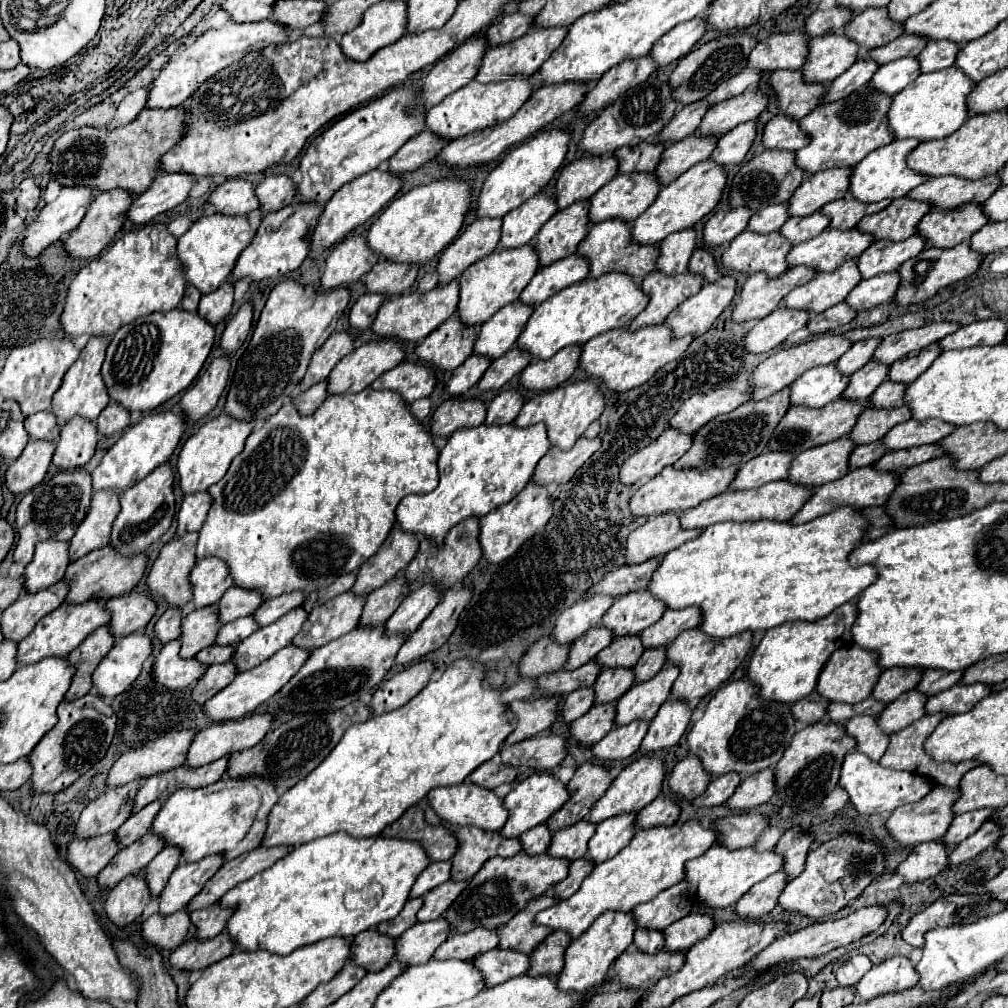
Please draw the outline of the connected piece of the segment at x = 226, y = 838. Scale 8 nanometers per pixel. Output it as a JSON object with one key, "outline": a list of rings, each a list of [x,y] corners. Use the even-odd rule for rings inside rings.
{"outline":[[[221,779],[207,789],[181,789],[161,805],[149,831],[161,835],[167,847],[177,847],[187,863],[197,863],[211,855],[223,855],[223,861],[231,861],[243,855],[235,847],[253,825],[259,801],[261,793],[251,779]]]}

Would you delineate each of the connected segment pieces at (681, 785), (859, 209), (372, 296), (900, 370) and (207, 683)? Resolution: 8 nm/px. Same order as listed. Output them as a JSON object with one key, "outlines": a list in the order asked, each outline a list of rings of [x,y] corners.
{"outlines":[[[[687,755],[683,761],[679,761],[667,779],[671,793],[679,795],[685,801],[693,801],[695,797],[699,797],[709,781],[711,777],[703,771],[695,755]]],[[[845,195],[843,199],[823,205],[821,211],[823,211],[823,215],[827,215],[831,219],[831,223],[829,223],[831,229],[847,231],[847,229],[853,229],[861,217],[871,215],[871,213],[879,213],[889,203],[891,203],[889,199],[883,199],[879,203],[855,203],[855,199]]],[[[365,293],[357,299],[357,303],[349,311],[349,327],[357,331],[365,331],[371,327],[381,303],[385,297],[377,293]]],[[[931,343],[929,347],[921,349],[921,351],[915,351],[911,355],[907,355],[905,359],[899,359],[895,361],[891,367],[889,367],[889,375],[887,379],[889,381],[895,381],[895,383],[913,383],[927,367],[929,363],[939,355],[939,347],[935,343]]],[[[221,663],[221,665],[211,665],[203,677],[197,681],[197,685],[191,691],[191,697],[195,703],[203,705],[207,699],[211,699],[215,693],[219,693],[223,687],[227,687],[233,677],[237,675],[237,669],[233,663]]]]}

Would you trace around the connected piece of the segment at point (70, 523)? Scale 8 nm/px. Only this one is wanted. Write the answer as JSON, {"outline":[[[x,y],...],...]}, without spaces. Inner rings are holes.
{"outline":[[[83,469],[75,471],[61,471],[55,473],[51,479],[45,479],[37,487],[33,487],[17,505],[15,511],[15,527],[17,527],[17,545],[13,551],[15,563],[31,563],[35,543],[57,539],[57,541],[71,541],[75,529],[85,519],[89,503],[91,503],[91,475]]]}

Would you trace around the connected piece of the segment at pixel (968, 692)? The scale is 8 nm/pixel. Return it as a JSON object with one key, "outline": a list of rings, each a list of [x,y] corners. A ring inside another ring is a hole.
{"outline":[[[975,683],[975,685],[953,685],[951,689],[933,695],[927,699],[925,705],[925,713],[933,715],[933,713],[945,713],[947,717],[957,715],[957,713],[965,713],[969,711],[977,701],[981,701],[983,697],[987,697],[991,693],[991,687],[983,685],[983,683]]]}

